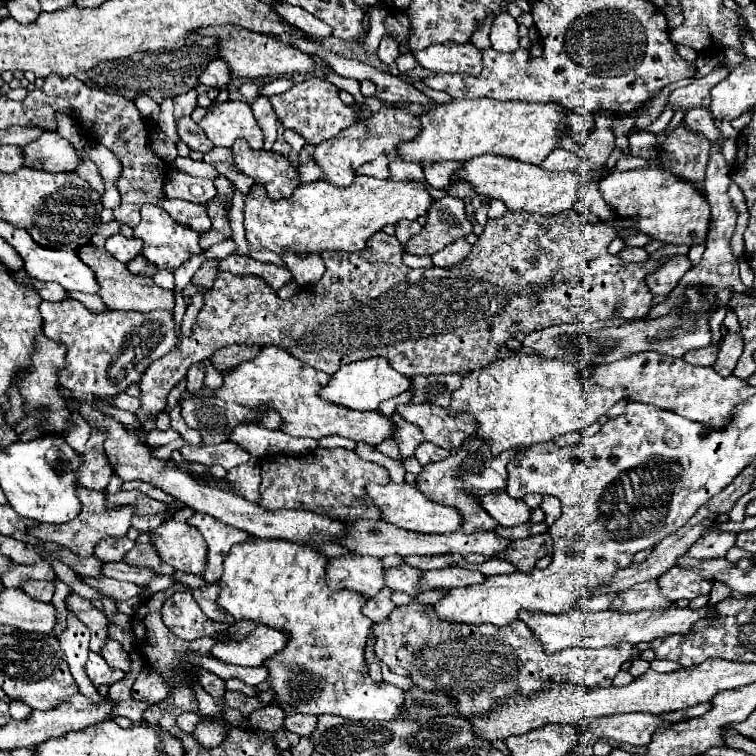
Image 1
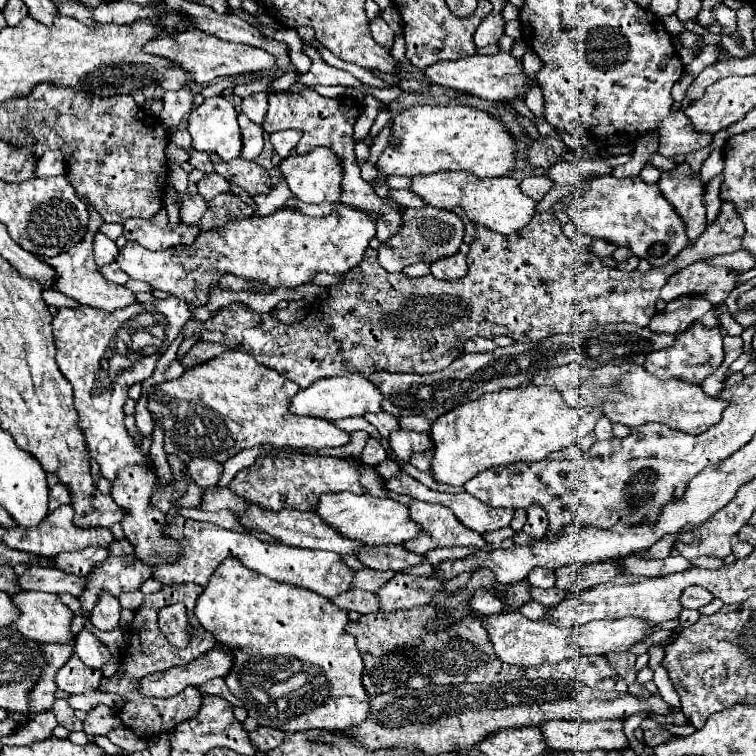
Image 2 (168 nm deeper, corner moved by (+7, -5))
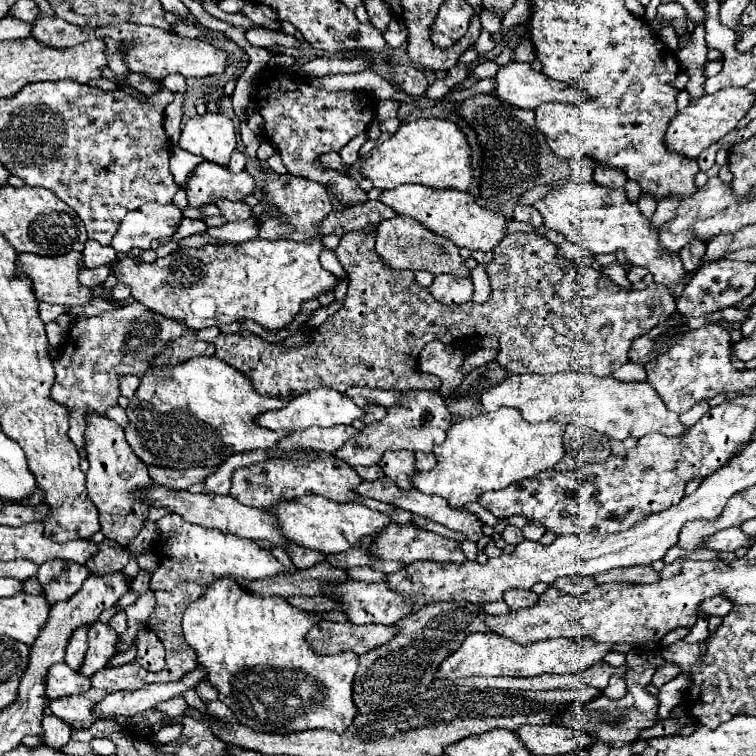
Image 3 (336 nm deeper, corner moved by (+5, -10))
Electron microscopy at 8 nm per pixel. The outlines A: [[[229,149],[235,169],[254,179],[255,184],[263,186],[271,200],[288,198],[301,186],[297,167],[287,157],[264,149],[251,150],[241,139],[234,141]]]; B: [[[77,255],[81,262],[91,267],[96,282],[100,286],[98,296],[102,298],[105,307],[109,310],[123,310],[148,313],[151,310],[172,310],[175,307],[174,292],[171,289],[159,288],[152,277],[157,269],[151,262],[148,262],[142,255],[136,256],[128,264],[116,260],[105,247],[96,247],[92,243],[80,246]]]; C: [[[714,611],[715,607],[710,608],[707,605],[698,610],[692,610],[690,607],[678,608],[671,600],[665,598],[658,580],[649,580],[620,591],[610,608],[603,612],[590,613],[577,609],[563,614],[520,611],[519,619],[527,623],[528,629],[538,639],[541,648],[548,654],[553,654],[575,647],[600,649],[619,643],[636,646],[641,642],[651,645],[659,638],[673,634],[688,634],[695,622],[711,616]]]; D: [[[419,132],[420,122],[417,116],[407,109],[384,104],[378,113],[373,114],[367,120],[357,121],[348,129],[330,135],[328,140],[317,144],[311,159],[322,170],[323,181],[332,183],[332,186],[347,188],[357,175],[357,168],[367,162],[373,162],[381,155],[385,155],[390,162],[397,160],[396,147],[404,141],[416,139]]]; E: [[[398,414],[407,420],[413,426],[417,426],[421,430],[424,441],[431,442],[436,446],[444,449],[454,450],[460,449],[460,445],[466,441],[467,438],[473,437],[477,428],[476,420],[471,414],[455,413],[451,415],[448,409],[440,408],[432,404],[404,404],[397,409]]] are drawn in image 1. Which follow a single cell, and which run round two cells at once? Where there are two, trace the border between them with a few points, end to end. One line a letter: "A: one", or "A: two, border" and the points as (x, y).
A: one
B: two, border (126, 264), (132, 273), (151, 278)
C: two, border (673, 605), (665, 609), (639, 609), (628, 612), (608, 610)
D: one
E: one

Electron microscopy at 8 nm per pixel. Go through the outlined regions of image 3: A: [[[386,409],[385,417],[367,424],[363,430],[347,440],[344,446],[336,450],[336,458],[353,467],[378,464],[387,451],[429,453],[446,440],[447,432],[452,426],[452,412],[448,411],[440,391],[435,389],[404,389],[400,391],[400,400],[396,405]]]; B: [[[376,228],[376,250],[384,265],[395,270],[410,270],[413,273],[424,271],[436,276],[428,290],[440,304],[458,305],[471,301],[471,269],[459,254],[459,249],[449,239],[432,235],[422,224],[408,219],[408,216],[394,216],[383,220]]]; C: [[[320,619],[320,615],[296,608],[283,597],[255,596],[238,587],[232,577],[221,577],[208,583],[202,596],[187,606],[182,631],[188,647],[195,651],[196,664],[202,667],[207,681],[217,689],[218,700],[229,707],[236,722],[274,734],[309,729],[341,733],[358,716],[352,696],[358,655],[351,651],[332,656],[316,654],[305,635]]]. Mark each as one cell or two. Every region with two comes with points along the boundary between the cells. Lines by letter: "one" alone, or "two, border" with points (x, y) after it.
A: one
B: two, border (436, 277), (439, 274), (447, 273), (461, 278), (469, 278)
C: one

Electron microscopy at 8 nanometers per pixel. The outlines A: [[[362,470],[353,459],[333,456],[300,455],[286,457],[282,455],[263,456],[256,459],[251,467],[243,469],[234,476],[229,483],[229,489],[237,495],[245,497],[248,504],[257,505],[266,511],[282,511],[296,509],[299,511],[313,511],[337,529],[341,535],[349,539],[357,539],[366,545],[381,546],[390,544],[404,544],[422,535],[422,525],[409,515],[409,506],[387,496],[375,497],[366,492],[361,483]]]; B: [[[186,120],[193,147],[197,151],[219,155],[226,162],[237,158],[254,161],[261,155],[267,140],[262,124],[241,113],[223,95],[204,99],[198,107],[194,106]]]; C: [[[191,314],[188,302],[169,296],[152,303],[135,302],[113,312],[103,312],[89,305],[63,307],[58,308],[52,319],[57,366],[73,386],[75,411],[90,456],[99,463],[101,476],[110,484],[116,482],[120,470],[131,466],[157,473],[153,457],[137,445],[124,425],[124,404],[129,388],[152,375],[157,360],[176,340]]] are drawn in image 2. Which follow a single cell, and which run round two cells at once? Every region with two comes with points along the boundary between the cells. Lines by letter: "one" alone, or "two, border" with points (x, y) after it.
A: two, border (365, 492), (356, 493), (345, 490), (324, 493), (317, 501), (316, 511)
B: two, border (239, 111), (237, 113), (237, 123), (242, 138), (241, 157)
C: one

